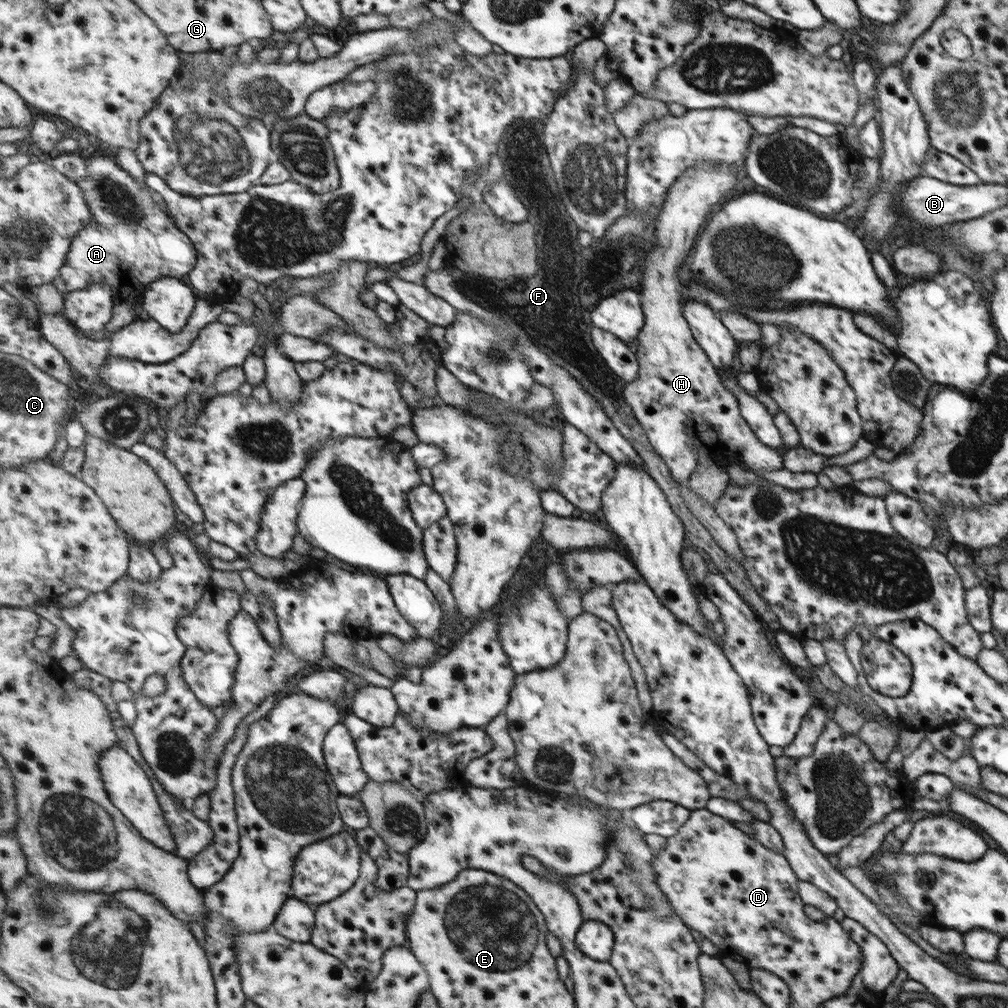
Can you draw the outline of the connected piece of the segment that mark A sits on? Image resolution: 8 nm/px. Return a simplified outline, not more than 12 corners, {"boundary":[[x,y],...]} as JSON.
{"boundary":[[86,160],[92,221],[54,285],[92,282],[149,320],[148,287],[194,242],[119,163]]}

